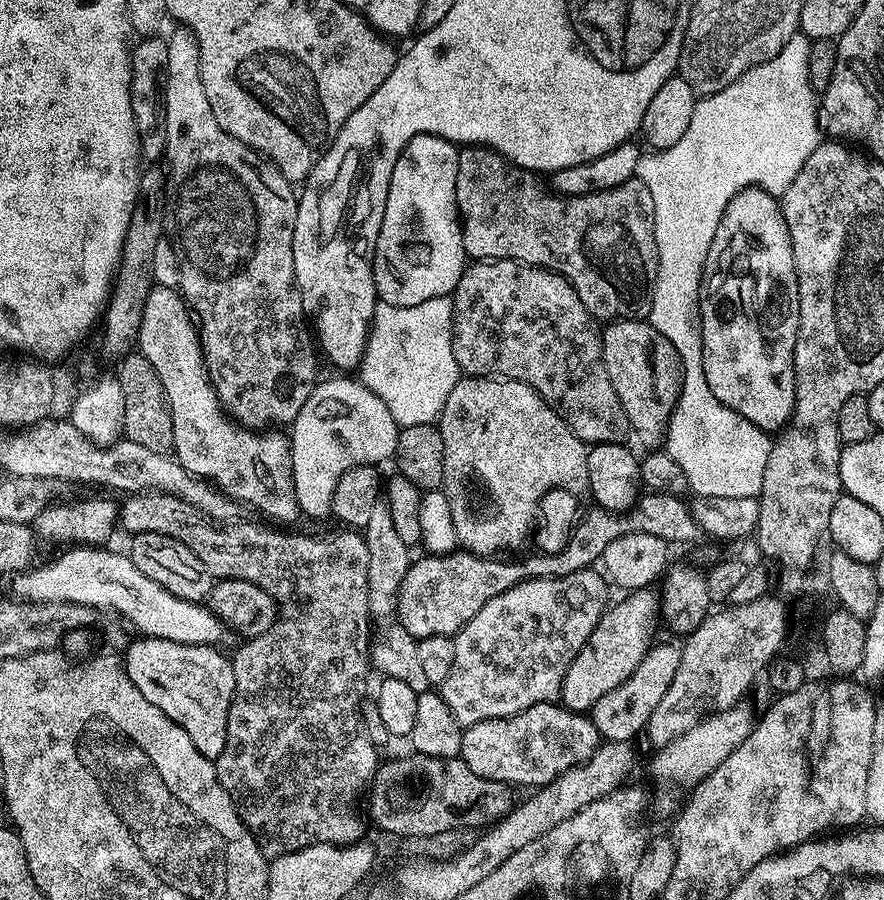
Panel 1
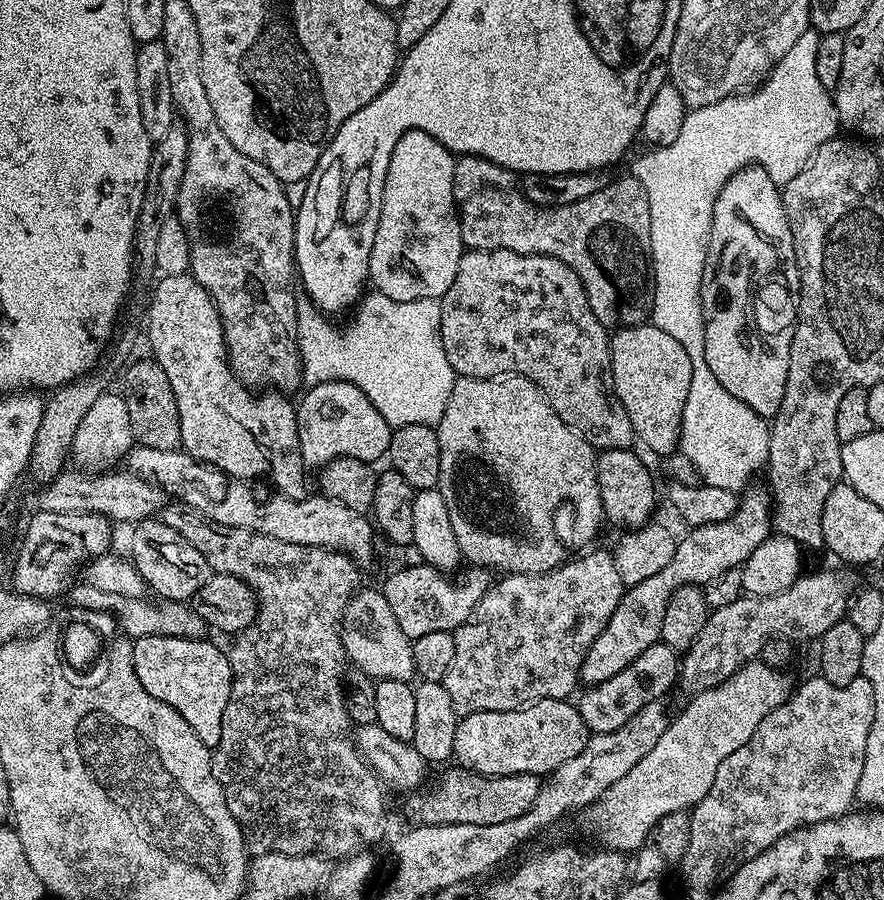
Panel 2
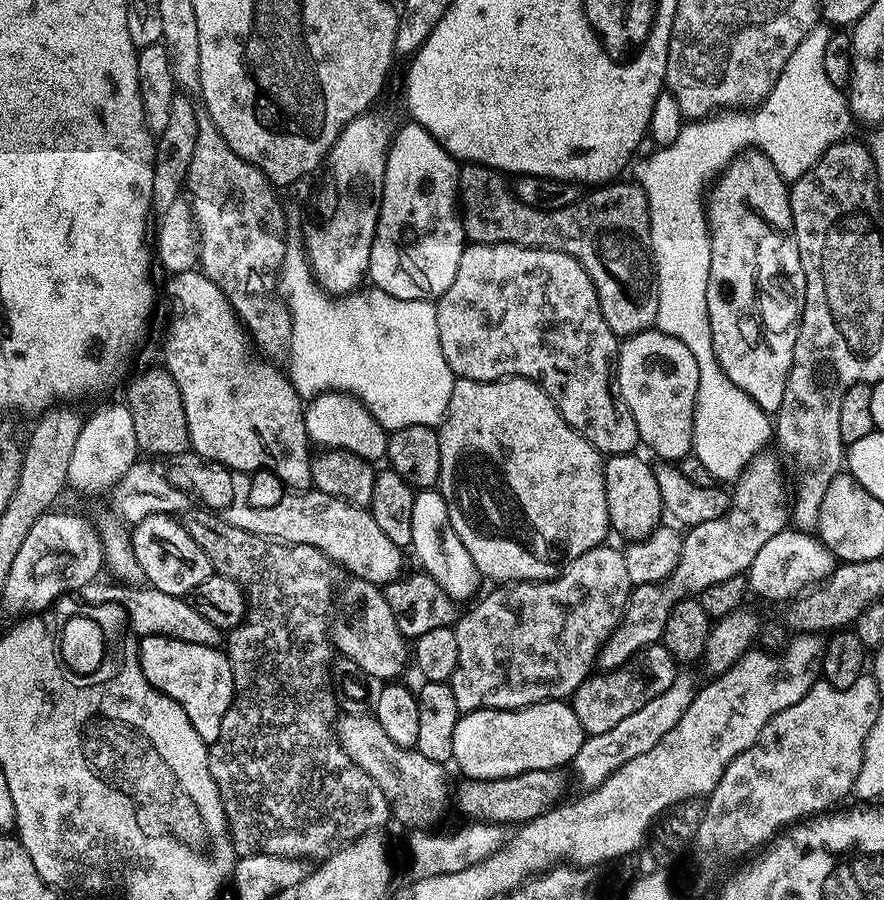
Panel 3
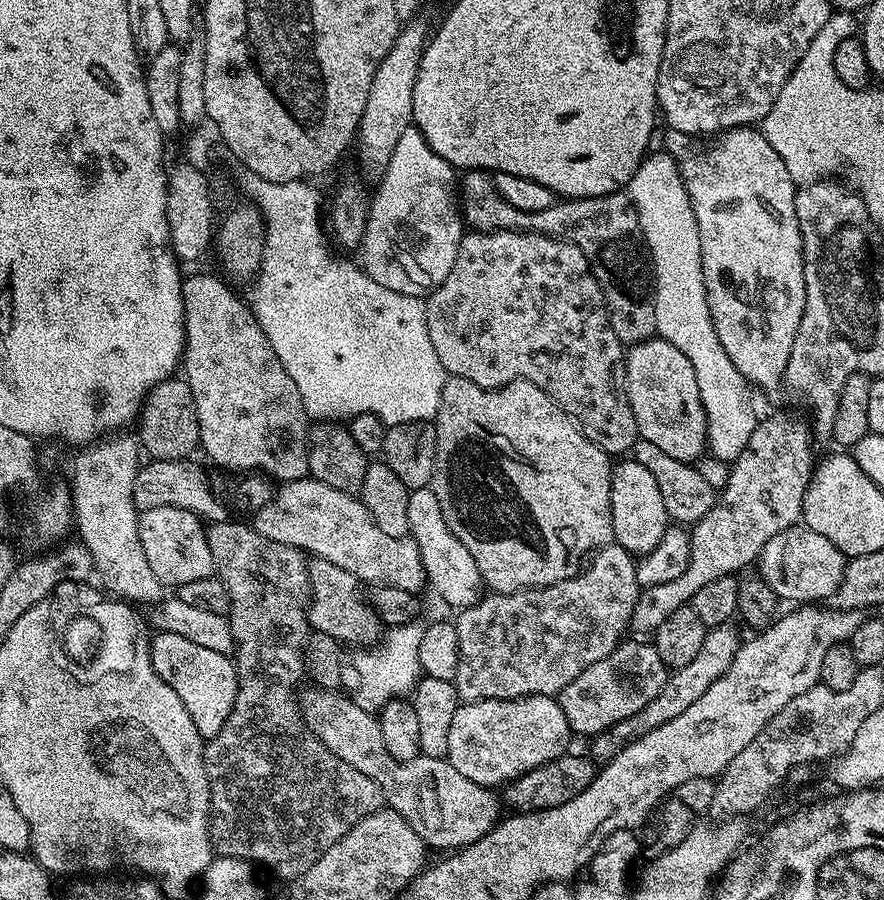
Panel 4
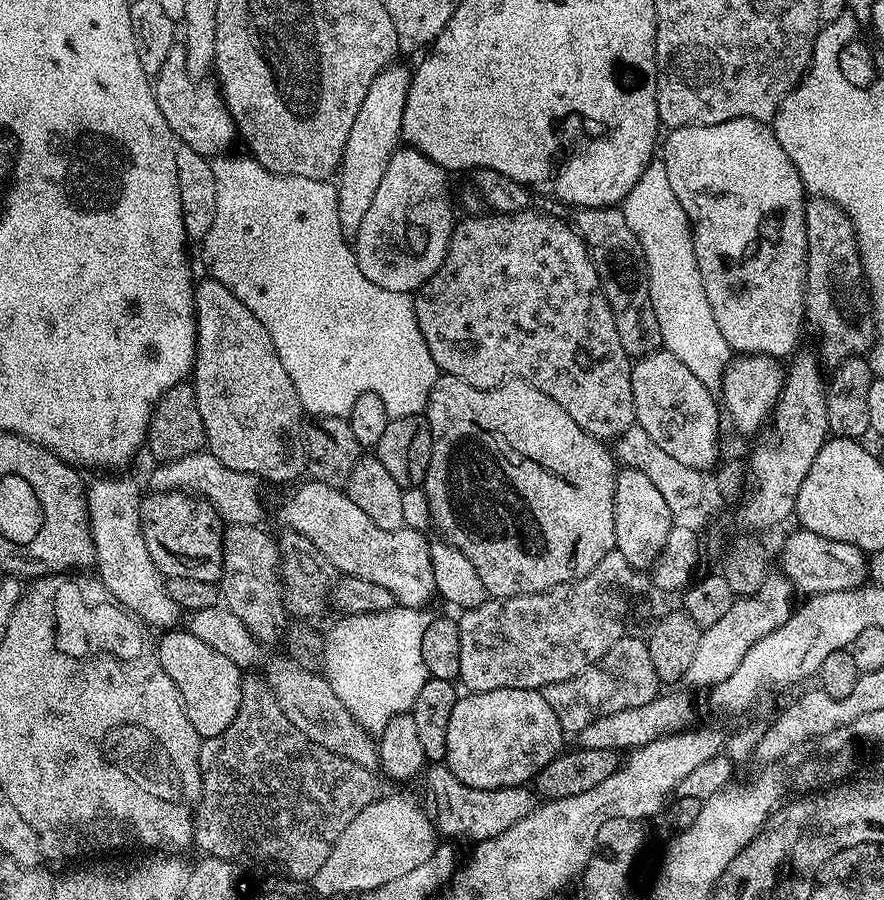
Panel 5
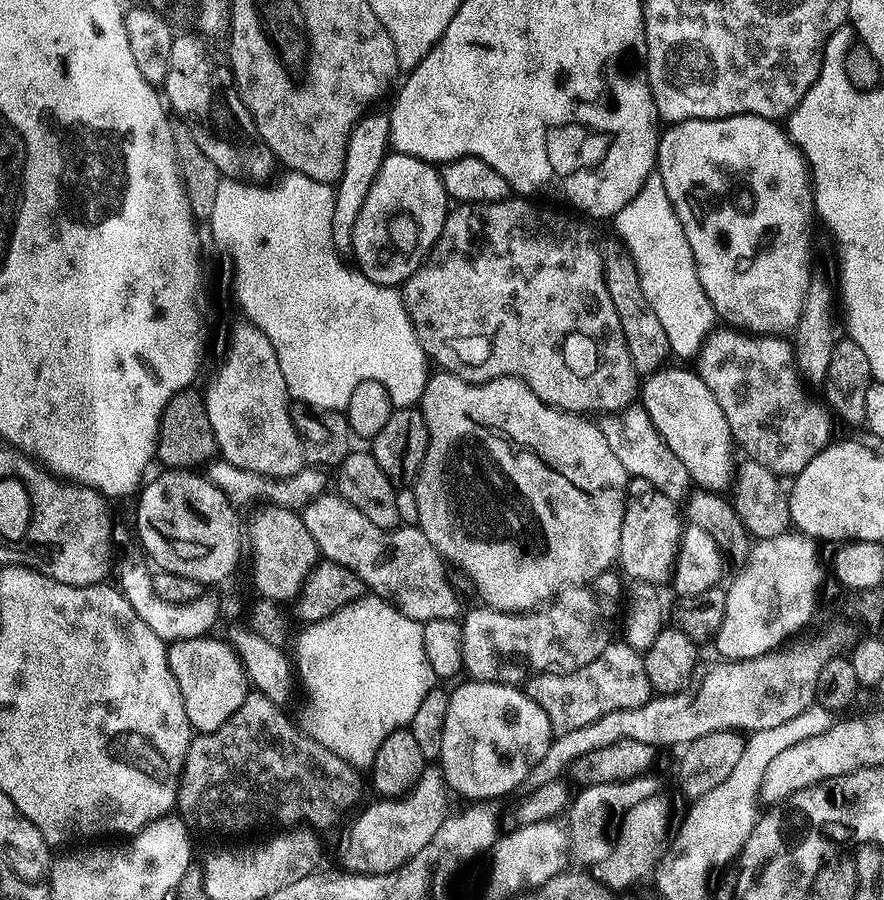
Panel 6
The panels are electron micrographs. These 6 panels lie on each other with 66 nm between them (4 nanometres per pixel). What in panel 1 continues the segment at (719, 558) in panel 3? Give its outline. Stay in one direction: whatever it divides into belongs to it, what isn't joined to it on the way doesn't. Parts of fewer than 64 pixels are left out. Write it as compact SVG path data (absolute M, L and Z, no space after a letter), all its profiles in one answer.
M641 588L627 593L625 600L620 600L605 611L604 617L594 626L590 638L586 638L586 646L570 662L570 670L566 670L566 678L562 682L560 700L563 707L572 712L587 713L602 698L602 694L610 694L614 686L622 686L640 664L645 663L648 649L653 647L652 635L658 628L660 616L660 598L652 588Z

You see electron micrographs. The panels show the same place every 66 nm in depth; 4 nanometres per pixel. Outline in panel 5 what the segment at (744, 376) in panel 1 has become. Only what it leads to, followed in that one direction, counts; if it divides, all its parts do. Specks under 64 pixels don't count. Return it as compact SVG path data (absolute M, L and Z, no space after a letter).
M754 118L691 124L673 128L667 135L662 140L666 178L692 226L706 302L710 302L710 310L714 310L714 322L718 322L722 338L726 338L729 349L736 354L791 357L797 351L800 327L806 324L804 293L808 275L806 193L794 162L790 162L786 150L782 150L771 127Z

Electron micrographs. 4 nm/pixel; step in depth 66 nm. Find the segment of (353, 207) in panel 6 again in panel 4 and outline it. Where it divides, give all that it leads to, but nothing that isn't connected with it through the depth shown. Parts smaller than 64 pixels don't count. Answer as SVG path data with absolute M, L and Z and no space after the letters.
M420 18L409 19L401 27L394 46L390 46L390 54L386 54L386 58L382 58L376 67L374 82L370 84L370 98L366 98L366 110L362 110L358 129L360 168L372 182L379 181L384 175L398 138L402 138L402 134L406 134L406 130L414 124L414 82L418 78L424 46L430 39L427 22L416 19Z

